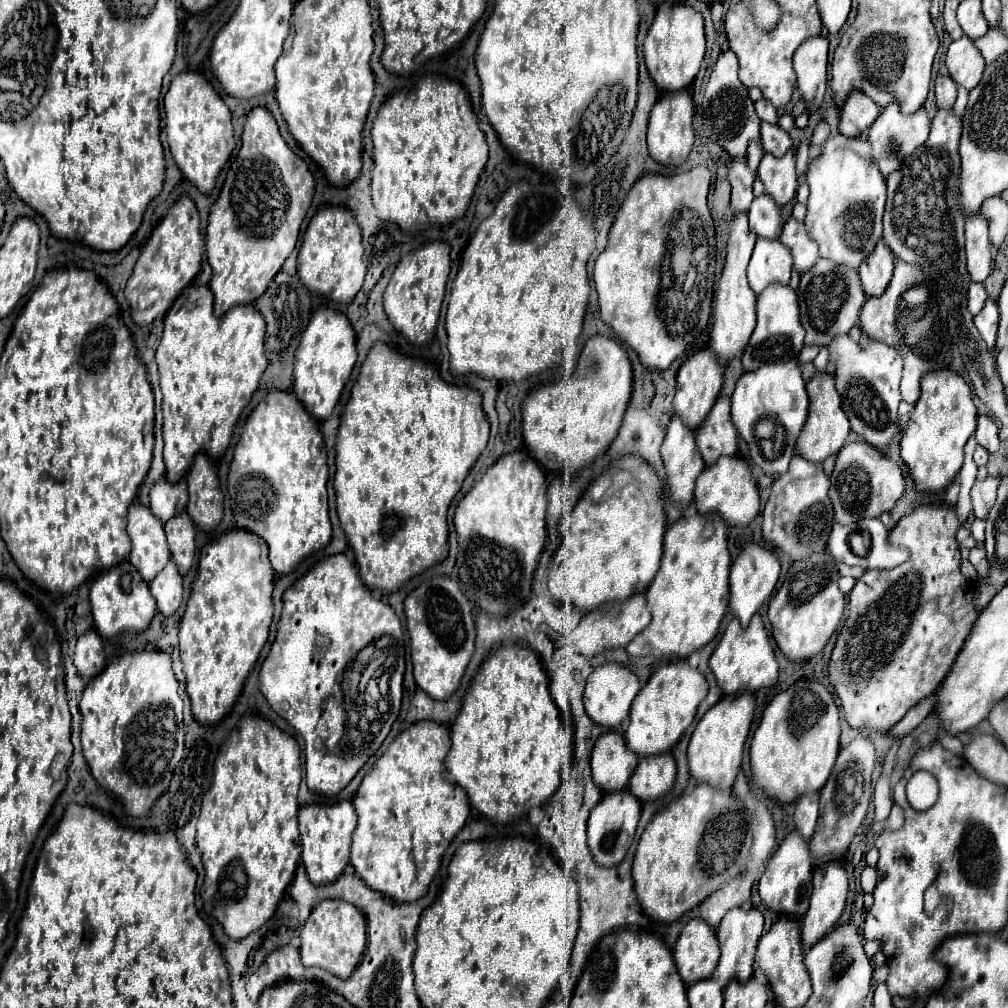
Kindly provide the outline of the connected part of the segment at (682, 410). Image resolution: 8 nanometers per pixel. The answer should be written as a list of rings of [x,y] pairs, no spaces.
[[[711,349],[697,351],[681,365],[681,369],[677,373],[677,391],[675,391],[675,399],[673,399],[675,415],[681,417],[683,423],[691,431],[697,431],[703,425],[703,421],[707,419],[711,407],[715,405],[721,385],[723,385],[723,367],[719,365],[719,359],[715,357],[715,353],[711,353]]]

